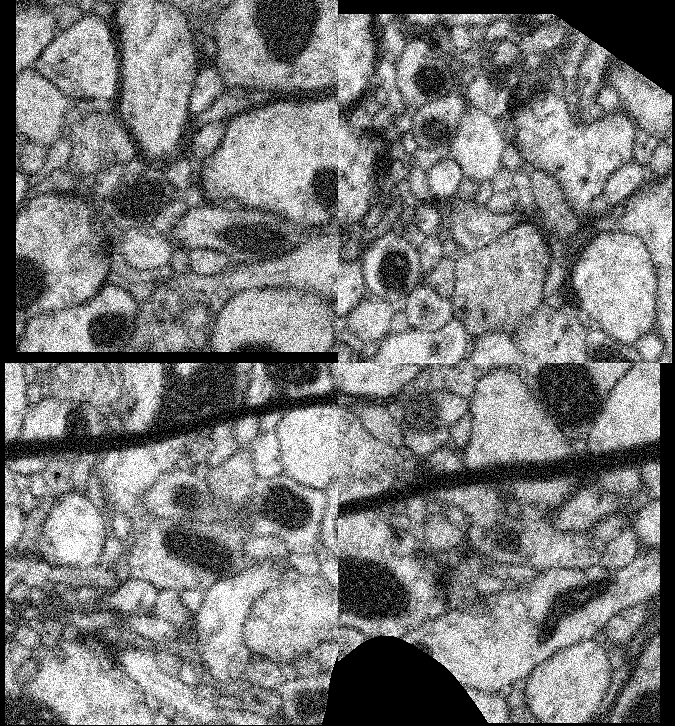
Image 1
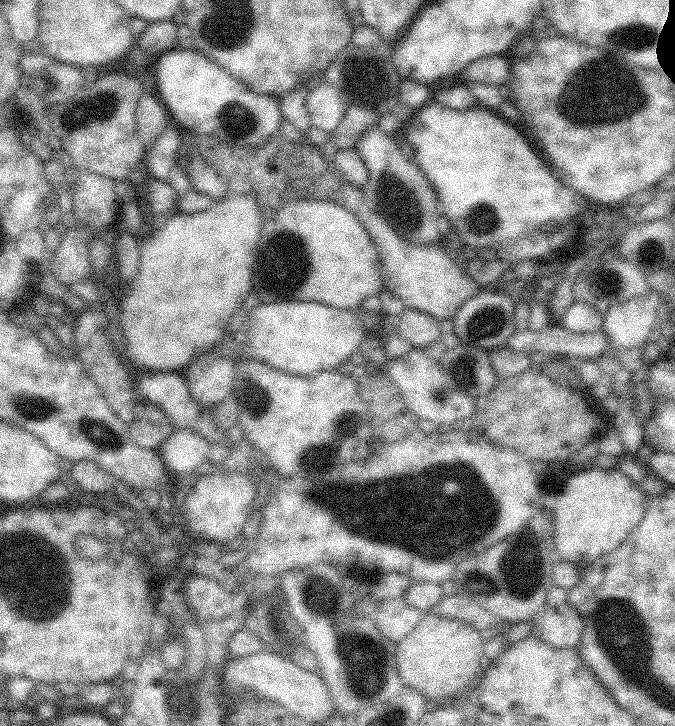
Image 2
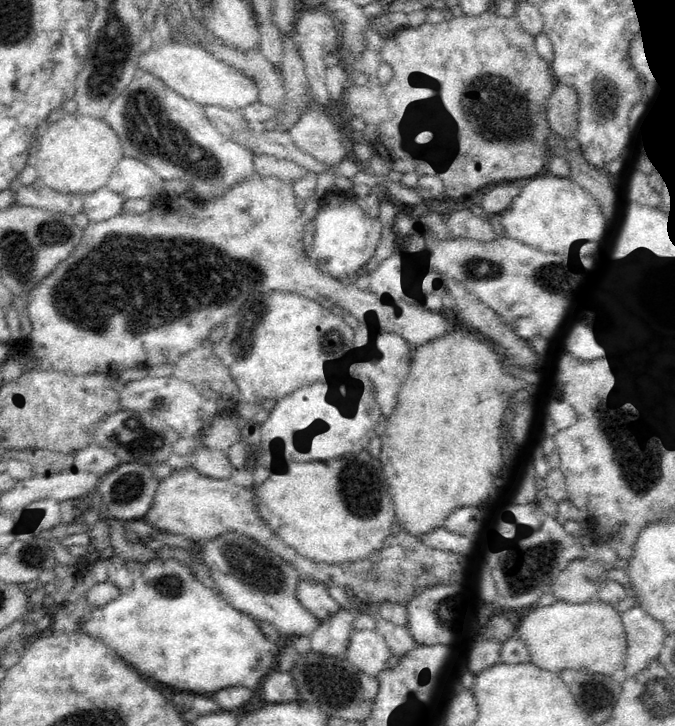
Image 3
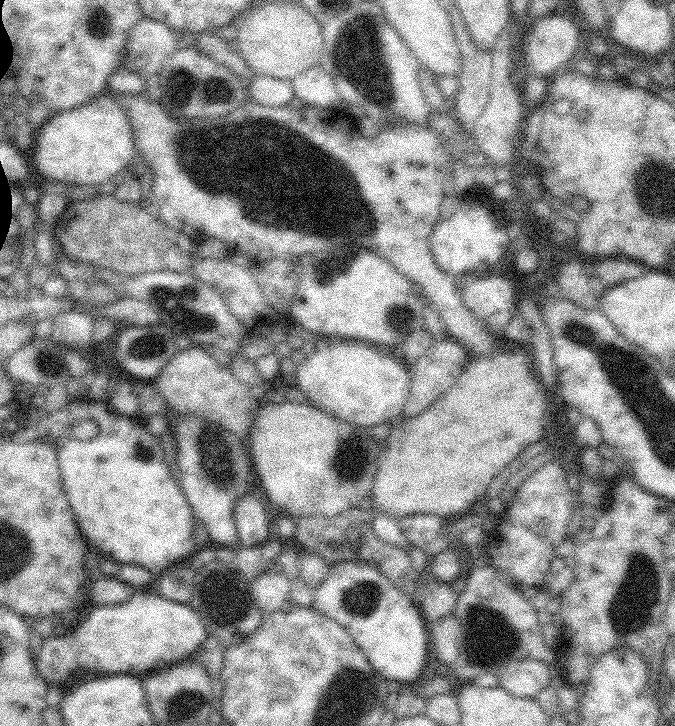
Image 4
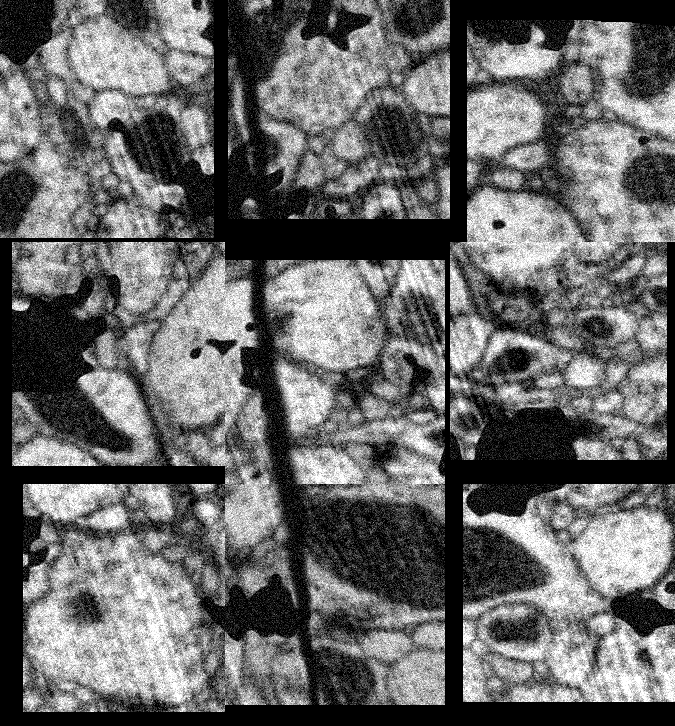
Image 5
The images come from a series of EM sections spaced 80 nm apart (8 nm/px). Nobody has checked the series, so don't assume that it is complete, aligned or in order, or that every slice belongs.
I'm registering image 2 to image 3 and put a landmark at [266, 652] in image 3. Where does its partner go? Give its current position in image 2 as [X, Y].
[419, 131]

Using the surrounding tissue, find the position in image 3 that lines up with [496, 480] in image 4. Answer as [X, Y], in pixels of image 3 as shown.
[501, 442]

